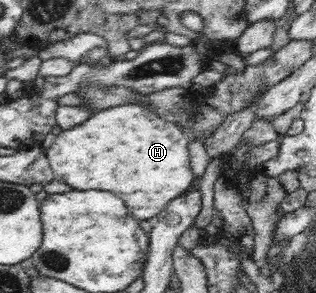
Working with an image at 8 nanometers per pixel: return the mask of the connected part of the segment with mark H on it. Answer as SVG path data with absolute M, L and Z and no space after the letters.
M137 103L96 111L83 124L64 130L46 156L54 179L75 190L107 190L117 194L139 220L156 217L193 182L187 134Z

